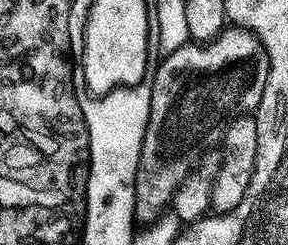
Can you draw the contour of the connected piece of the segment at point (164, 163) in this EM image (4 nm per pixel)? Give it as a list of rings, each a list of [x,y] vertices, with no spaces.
[[[238,27],[224,28],[208,43],[185,44],[160,60],[135,176],[135,220],[140,226],[152,225],[163,216],[183,180],[195,172],[205,155],[222,146],[227,128],[238,117],[254,114],[266,78],[263,45]]]

